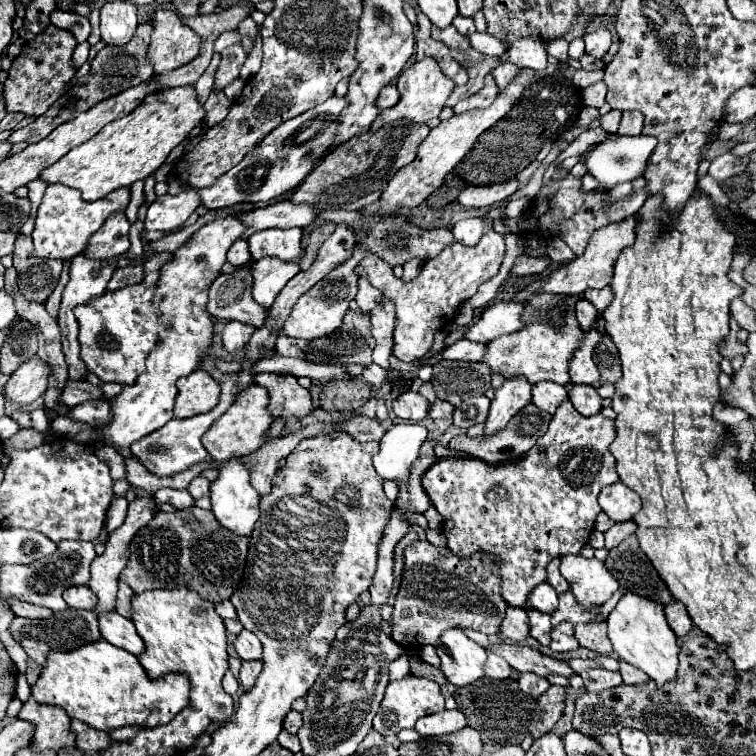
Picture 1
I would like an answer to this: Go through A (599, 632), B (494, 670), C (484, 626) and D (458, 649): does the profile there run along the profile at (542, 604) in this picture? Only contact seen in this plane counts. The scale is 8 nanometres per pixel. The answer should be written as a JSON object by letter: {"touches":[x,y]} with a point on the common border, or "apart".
{"A":"apart","B":"apart","C":"apart","D":"apart"}

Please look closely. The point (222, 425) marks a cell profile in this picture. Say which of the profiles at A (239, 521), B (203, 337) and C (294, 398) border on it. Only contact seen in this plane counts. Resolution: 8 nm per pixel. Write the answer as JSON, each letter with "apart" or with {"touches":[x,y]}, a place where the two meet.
{"A":{"touches":[232,457]},"B":"apart","C":{"touches":[268,398]}}

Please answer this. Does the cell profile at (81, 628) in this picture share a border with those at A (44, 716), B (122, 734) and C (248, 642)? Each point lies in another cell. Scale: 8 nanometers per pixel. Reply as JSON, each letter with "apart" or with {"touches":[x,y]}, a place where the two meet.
{"A":"apart","B":"apart","C":"apart"}

